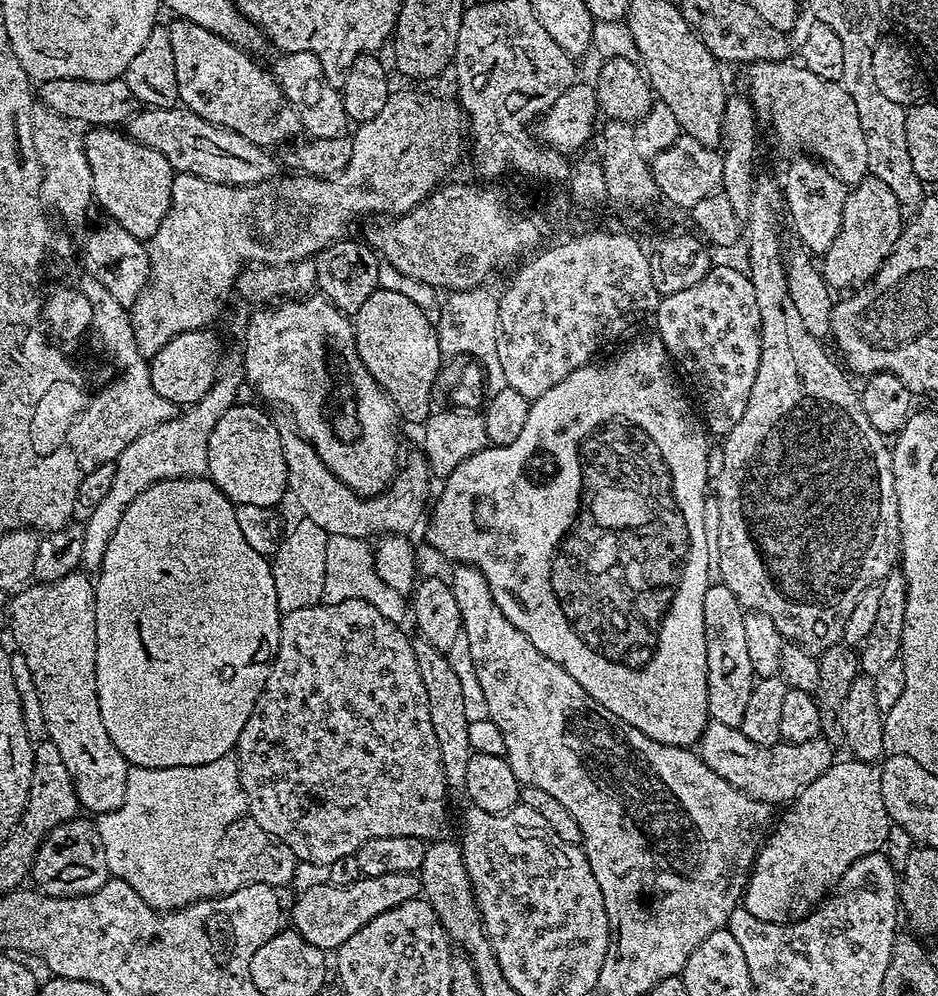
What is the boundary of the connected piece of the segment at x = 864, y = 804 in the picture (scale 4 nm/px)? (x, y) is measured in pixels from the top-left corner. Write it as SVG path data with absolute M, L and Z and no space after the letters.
M847 759L833 763L799 795L793 797L790 808L769 831L756 856L742 901L742 906L756 918L775 924L803 919L836 886L842 874L858 858L879 851L888 840L892 823L882 798L881 769L871 761Z

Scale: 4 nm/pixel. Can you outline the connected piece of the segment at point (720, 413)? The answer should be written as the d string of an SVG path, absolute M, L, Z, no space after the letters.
M717 263L702 282L686 286L677 292L668 292L661 299L654 313L654 321L659 337L668 346L669 353L675 354L692 371L700 396L704 399L702 416L713 433L726 434L746 414L750 402L750 390L754 390L754 378L758 372L760 358L760 307L756 301L756 287L752 285L751 275L739 272L728 264Z

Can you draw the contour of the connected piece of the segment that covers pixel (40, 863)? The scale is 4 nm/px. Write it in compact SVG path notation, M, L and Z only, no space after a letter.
M67 820L58 825L40 843L30 877L31 883L46 896L85 896L94 894L110 878L106 866L106 846L98 834L96 820Z

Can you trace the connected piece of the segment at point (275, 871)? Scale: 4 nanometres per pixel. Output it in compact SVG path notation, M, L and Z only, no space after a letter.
M245 814L231 824L226 834L222 834L212 873L216 879L217 889L224 894L242 890L242 886L251 884L269 884L271 888L280 890L283 889L283 884L292 884L297 863L294 850L290 850L290 846L262 830L262 826L258 826L251 814Z

